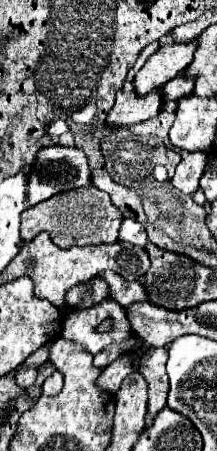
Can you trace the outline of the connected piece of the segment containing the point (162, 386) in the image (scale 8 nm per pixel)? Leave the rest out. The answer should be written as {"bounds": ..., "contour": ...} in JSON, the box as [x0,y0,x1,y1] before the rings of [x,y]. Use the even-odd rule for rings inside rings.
{"bounds":[139,347,169,425],"contour":[[[167,347],[149,349],[141,357],[139,373],[145,377],[149,385],[149,405],[147,405],[147,425],[153,423],[153,417],[167,405],[167,391],[169,391],[169,379],[165,371],[167,363]]]}

